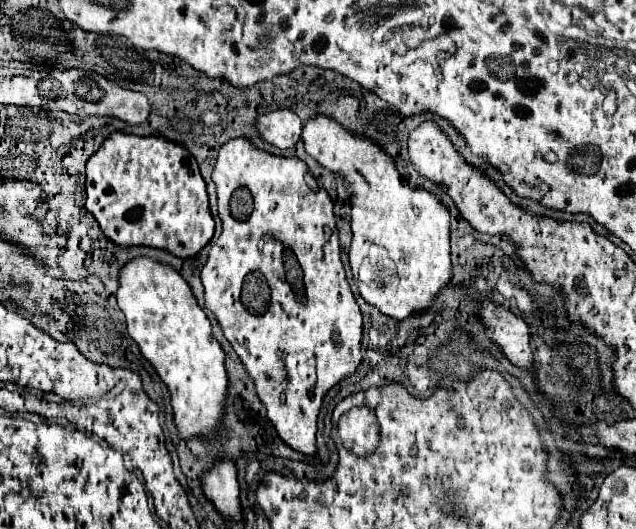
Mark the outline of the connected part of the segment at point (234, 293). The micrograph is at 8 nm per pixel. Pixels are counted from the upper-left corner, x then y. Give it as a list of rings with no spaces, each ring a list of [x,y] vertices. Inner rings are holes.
[[[234,138],[228,140],[220,152],[218,152],[218,160],[212,172],[212,180],[216,184],[216,194],[218,194],[218,216],[222,220],[222,234],[218,238],[218,242],[210,248],[210,256],[208,262],[202,268],[202,284],[204,284],[204,300],[206,300],[206,308],[214,312],[226,340],[232,344],[234,352],[240,356],[246,372],[250,374],[254,386],[256,386],[256,394],[260,398],[260,402],[266,406],[266,416],[272,422],[272,426],[276,428],[276,434],[292,448],[298,450],[306,456],[314,456],[316,454],[316,428],[318,428],[318,414],[322,408],[322,400],[326,396],[326,392],[338,384],[344,376],[350,376],[356,372],[358,364],[362,362],[362,314],[360,308],[352,296],[352,290],[348,286],[346,274],[344,274],[344,266],[340,262],[340,244],[338,244],[338,230],[336,230],[336,216],[332,210],[332,200],[328,196],[328,192],[324,188],[314,188],[314,184],[310,182],[310,174],[308,174],[308,166],[298,160],[298,158],[284,158],[284,156],[272,156],[264,150],[254,148],[246,138]],[[290,248],[294,252],[294,256],[298,258],[298,264],[304,270],[304,284],[306,284],[306,302],[300,304],[298,298],[292,294],[290,284],[286,282],[286,272],[284,272],[284,250]]]

